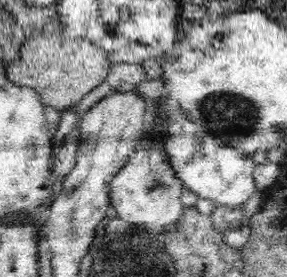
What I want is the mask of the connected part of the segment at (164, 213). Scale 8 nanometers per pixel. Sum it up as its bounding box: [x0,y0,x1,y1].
[109,134,185,232]

